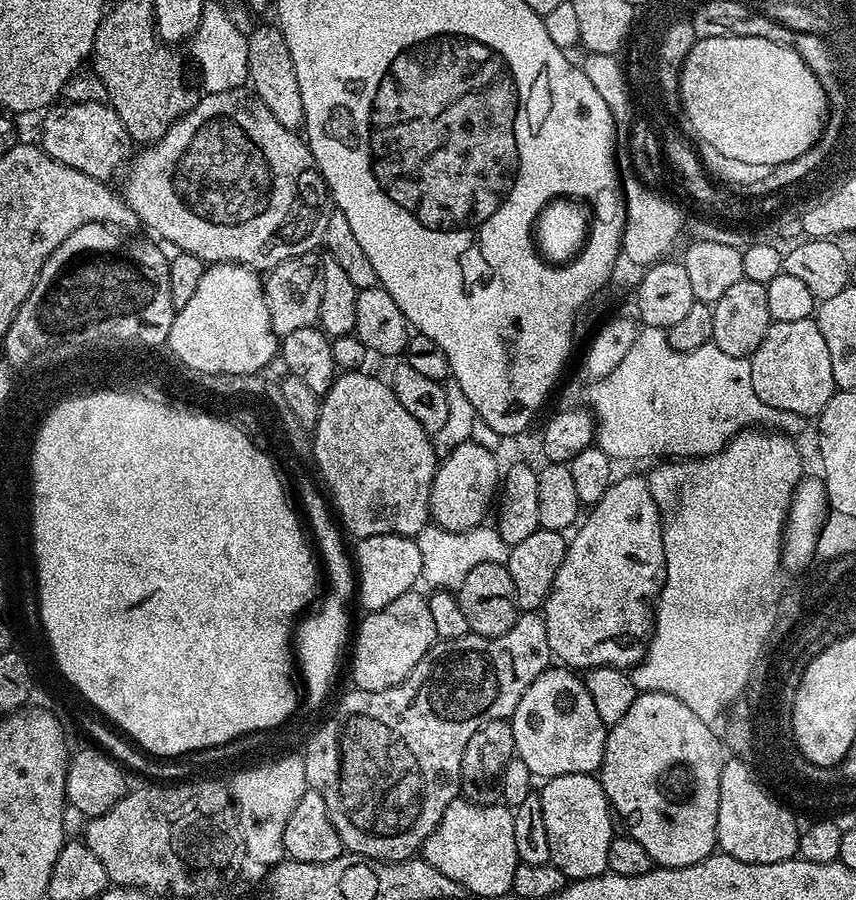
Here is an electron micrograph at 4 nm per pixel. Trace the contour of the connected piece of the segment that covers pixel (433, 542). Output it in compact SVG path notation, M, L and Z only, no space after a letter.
M429 526L415 537L418 550L422 554L422 570L420 575L423 583L433 584L436 590L455 590L462 586L462 578L474 570L474 566L482 566L482 562L508 563L510 545L500 537L492 526L471 528L465 532L451 532L445 528Z

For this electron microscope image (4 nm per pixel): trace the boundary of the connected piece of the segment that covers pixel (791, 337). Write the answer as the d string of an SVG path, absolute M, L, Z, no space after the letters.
M809 318L802 322L773 322L766 330L766 338L762 338L758 350L752 353L750 359L752 361L750 378L754 378L754 394L758 394L758 398L762 398L762 402L766 402L766 406L774 406L778 410L790 410L790 414L802 414L809 418L816 418L826 406L826 402L830 402L832 393L837 391L834 370L830 366L830 350L826 346L826 338L822 338L822 330L818 330L815 319Z

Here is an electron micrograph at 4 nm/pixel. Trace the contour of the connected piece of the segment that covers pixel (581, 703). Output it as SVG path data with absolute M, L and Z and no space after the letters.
M549 666L522 694L522 702L510 717L516 755L530 766L533 777L551 778L566 774L592 774L604 757L608 728L598 716L590 690L567 666Z

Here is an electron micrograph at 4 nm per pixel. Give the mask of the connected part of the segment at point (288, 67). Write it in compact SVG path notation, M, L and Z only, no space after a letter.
M275 23L260 24L253 32L247 33L248 38L248 84L251 91L282 122L282 126L293 130L303 129L304 111L302 110L302 90L298 90L298 74L294 74L294 58L290 58L290 46L286 46L286 38Z

